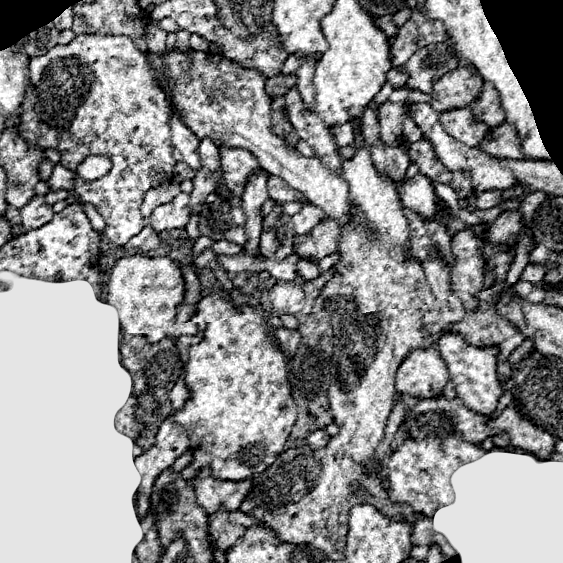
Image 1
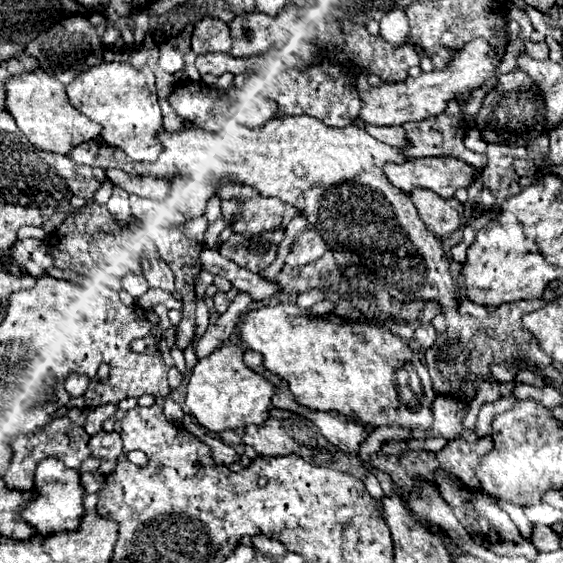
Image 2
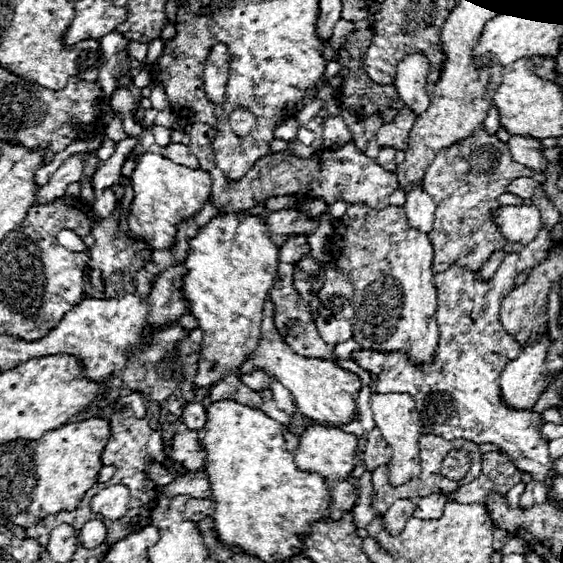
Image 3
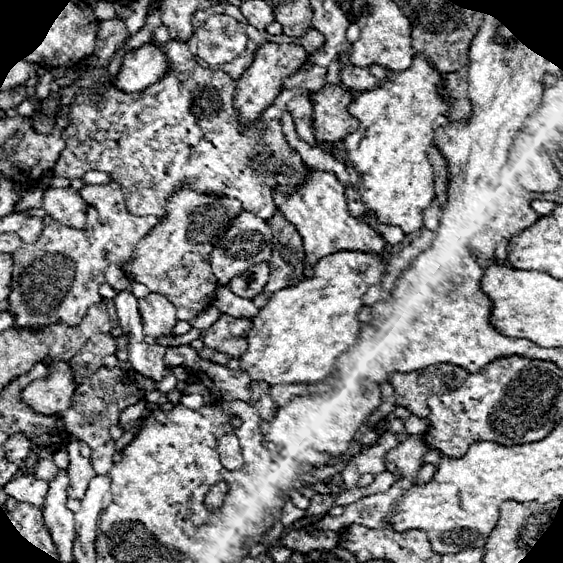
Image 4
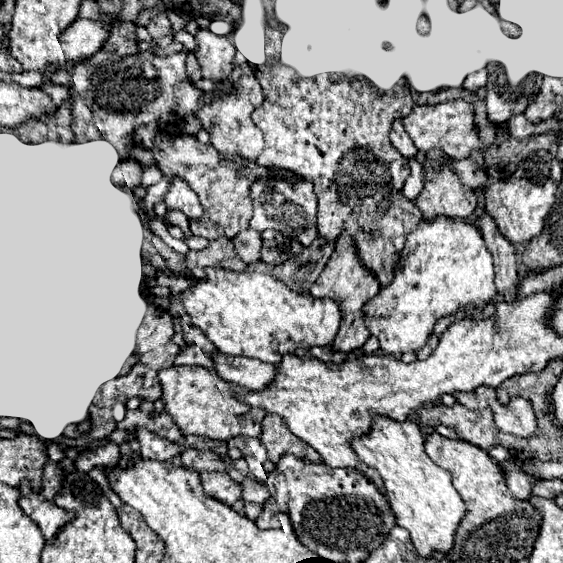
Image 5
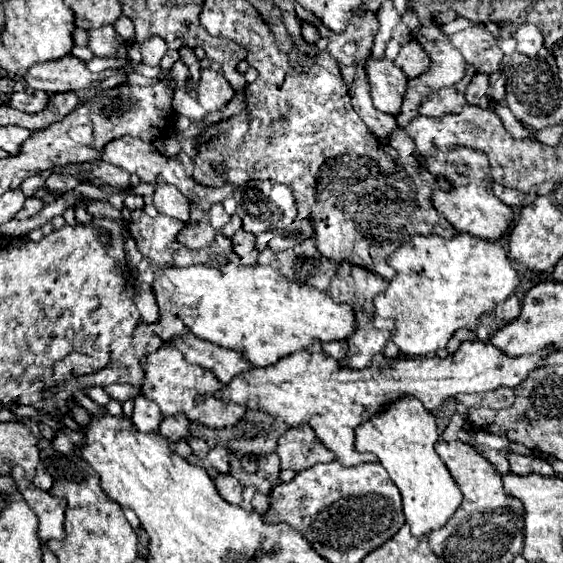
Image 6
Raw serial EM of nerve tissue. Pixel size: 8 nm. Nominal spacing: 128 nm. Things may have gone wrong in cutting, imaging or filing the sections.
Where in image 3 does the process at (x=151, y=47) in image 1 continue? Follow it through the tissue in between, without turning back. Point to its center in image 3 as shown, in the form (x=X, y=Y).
(x=336, y=133)

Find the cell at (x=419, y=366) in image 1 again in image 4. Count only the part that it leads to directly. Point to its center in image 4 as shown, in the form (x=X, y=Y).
(x=332, y=123)

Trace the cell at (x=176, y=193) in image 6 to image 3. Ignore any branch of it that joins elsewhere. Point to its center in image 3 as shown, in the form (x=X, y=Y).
(x=339, y=174)

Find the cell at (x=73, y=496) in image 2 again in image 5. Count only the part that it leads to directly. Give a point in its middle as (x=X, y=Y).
(x=49, y=517)

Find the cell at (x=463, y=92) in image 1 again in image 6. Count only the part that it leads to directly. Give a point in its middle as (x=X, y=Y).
(x=214, y=93)

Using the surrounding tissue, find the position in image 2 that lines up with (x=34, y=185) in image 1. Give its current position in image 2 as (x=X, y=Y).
(x=84, y=437)

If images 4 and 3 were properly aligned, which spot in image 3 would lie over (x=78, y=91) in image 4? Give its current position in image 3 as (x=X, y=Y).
(x=550, y=347)

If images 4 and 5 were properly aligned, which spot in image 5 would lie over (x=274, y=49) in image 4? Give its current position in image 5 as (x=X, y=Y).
(x=459, y=117)

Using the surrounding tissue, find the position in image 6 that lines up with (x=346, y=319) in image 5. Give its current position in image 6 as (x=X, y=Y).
(x=371, y=315)

